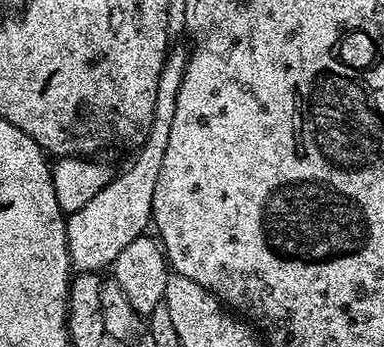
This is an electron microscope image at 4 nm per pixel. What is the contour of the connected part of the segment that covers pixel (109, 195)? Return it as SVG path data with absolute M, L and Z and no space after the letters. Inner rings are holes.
M176 45L169 46L168 56L162 69L162 77L158 77L158 98L154 101L154 121L150 121L150 133L146 133L143 143L140 144L135 152L136 160L125 169L124 172L117 174L82 209L71 212L66 219L66 237L68 238L68 259L72 262L73 268L77 272L94 271L97 273L111 268L112 263L140 235L149 230L152 223L152 206L154 205L154 185L158 185L158 172L162 169L162 157L166 157L166 144L170 142L170 125L174 125L174 109L178 105L178 89L184 79L184 70L188 64L189 52L183 51Z

